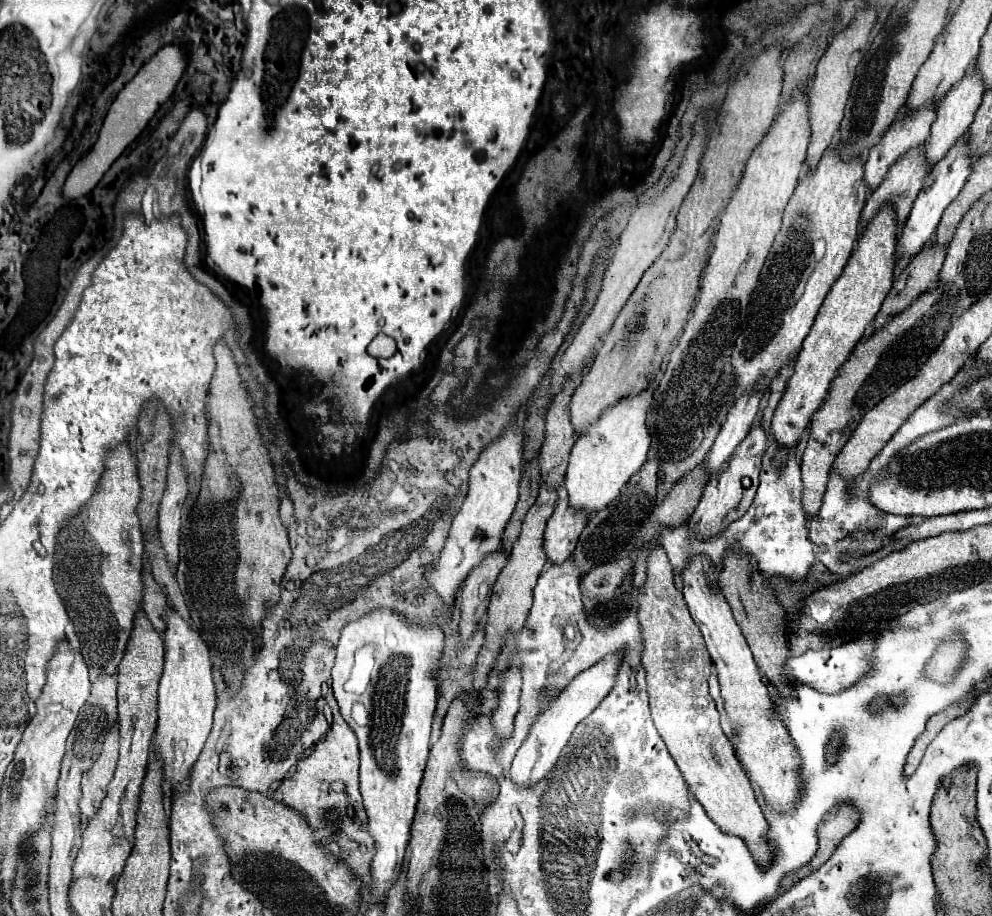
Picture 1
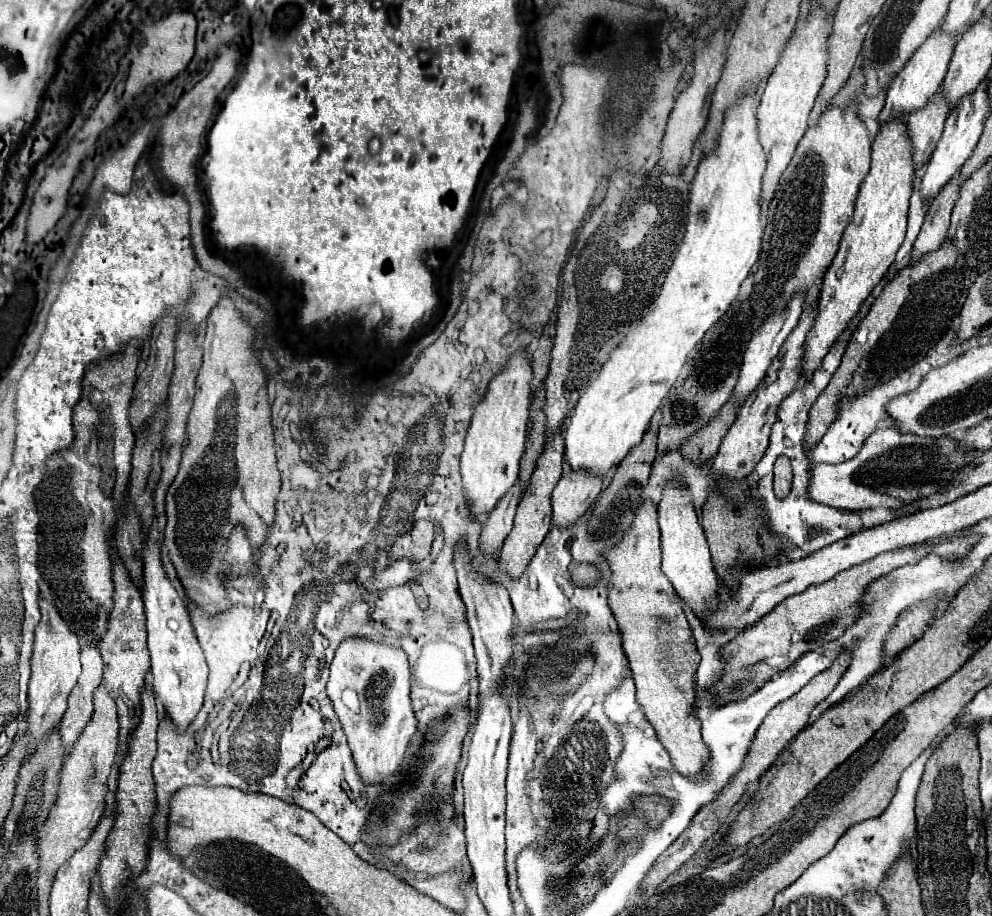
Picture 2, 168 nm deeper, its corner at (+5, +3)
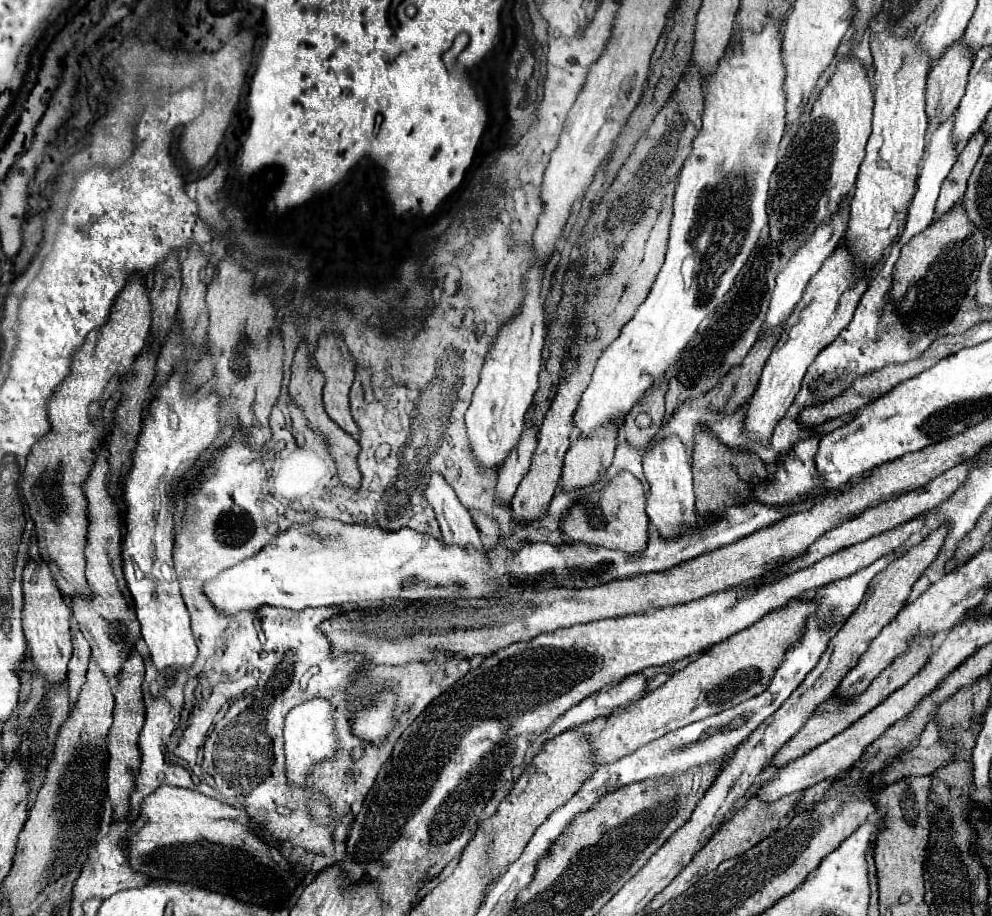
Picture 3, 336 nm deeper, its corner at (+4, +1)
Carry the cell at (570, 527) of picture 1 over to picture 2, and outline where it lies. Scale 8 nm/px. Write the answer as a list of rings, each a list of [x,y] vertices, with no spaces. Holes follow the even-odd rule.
[[[574,471],[564,473],[558,481],[558,485],[554,487],[554,493],[552,493],[552,523],[562,527],[562,525],[570,525],[578,517],[582,517],[584,511],[600,495],[602,485],[604,485],[604,481],[600,477],[590,477],[590,473],[574,473]]]

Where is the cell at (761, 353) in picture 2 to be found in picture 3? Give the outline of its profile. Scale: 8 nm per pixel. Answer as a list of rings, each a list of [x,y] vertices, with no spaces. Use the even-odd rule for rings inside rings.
[[[847,203],[843,205],[843,211],[839,211],[839,215],[835,215],[835,219],[831,219],[831,223],[823,223],[823,227],[819,227],[819,231],[815,231],[815,235],[811,235],[811,241],[807,241],[787,263],[787,267],[777,275],[777,285],[771,297],[771,305],[769,305],[769,313],[765,317],[765,323],[759,331],[761,337],[767,337],[769,331],[783,327],[783,323],[789,319],[789,315],[793,313],[793,309],[797,307],[807,283],[811,281],[811,277],[821,269],[821,265],[825,263],[825,259],[829,259],[833,255],[833,251],[839,245],[839,239],[843,239],[843,227],[847,227]]]

